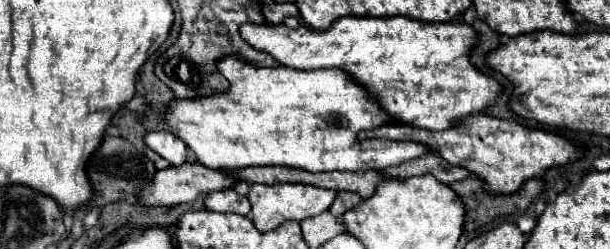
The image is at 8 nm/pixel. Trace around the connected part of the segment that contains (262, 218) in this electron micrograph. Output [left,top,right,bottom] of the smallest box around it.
[248,184,336,232]

